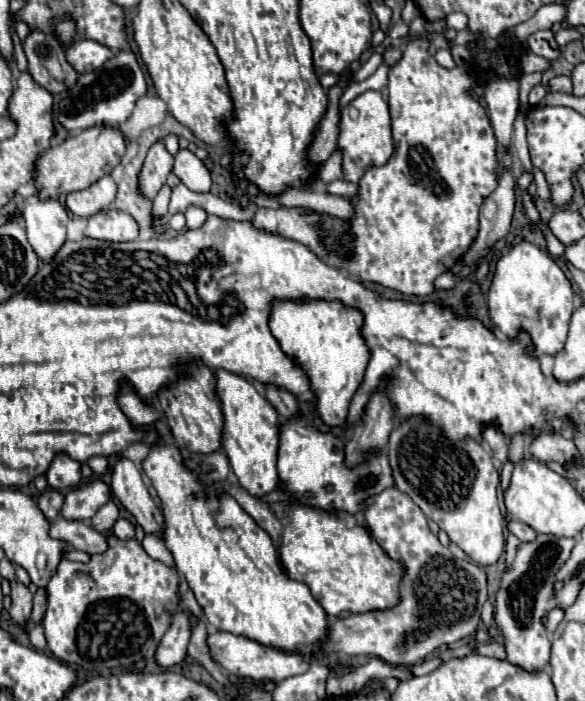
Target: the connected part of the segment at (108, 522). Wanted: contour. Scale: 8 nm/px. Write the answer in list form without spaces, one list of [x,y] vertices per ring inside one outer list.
[[[113,501],[102,506],[92,518],[92,526],[100,533],[106,534],[112,529],[119,517],[119,509]]]

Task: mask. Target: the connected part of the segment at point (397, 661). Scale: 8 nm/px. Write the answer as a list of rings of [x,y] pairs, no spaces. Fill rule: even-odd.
[[[397,487],[365,499],[365,525],[381,549],[403,563],[399,603],[389,609],[349,615],[329,627],[325,651],[333,657],[369,655],[391,665],[415,665],[441,645],[453,645],[477,631],[481,607],[487,601],[485,571],[467,559],[457,559],[429,531],[423,511]]]

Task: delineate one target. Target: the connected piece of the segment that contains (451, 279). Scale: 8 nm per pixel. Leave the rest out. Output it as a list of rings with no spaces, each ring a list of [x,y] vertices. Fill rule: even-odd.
[[[451,271],[441,274],[435,281],[435,289],[449,290],[455,285],[455,276]]]

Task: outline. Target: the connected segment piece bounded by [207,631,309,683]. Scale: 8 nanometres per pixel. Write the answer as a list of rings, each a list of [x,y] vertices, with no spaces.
[[[215,631],[207,637],[207,649],[209,649],[209,655],[211,659],[221,665],[227,673],[235,675],[235,677],[241,677],[241,679],[253,679],[253,681],[281,681],[281,679],[287,679],[291,675],[299,675],[299,673],[305,673],[309,663],[301,657],[301,655],[295,655],[295,653],[283,653],[283,651],[277,651],[277,649],[271,649],[271,647],[263,647],[247,637],[237,637],[237,635],[231,635],[231,633],[225,633],[225,631]]]

